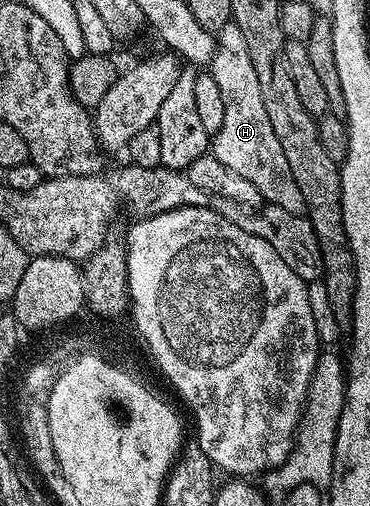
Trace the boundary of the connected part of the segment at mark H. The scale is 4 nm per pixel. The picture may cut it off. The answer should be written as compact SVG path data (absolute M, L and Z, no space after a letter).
M240 39L221 41L213 53L211 72L219 91L223 91L223 127L211 137L211 152L223 167L231 167L235 175L248 179L259 190L262 202L283 207L283 211L305 213L305 200L287 167L287 158L283 156L283 147L275 130L271 128L271 119L267 119L267 107L263 107L263 91L259 91L259 79L255 67L251 67L251 55L247 43Z

